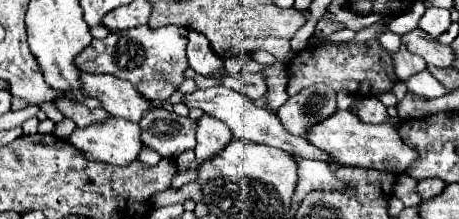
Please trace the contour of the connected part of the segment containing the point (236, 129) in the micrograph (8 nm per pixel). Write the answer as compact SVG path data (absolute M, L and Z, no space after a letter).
M213 86L213 88L207 88L207 90L195 90L191 94L185 94L183 100L181 100L185 106L189 108L201 108L203 112L223 120L227 126L231 126L233 134L237 138L245 138L245 140L251 140L251 142L261 142L261 144L267 144L267 146L275 146L275 148L281 148L281 150L287 150L289 154L295 154L295 156L303 156L303 158L313 158L313 160L325 160L325 162L331 162L327 158L327 154L323 154L321 150L317 150L315 146L311 146L305 138L301 136L293 136L289 134L279 118L275 114L271 114L269 110L265 108L257 108L247 96L243 96L241 92L235 92L231 88L225 88L225 86Z

